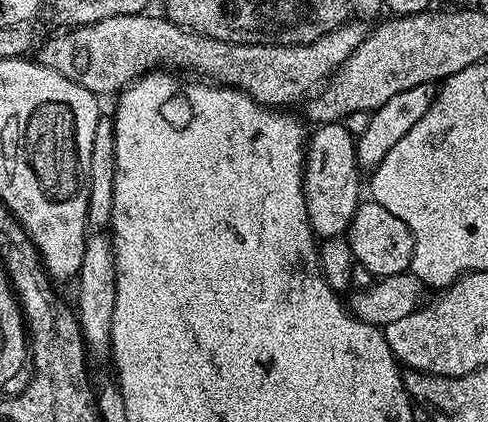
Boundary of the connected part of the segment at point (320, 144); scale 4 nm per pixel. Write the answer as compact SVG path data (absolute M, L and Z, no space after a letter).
M324 123L310 132L303 156L303 192L305 193L305 209L309 213L311 227L320 240L338 239L346 232L353 221L353 213L357 213L361 202L359 196L359 174L361 168L355 156L357 139L349 133L342 123Z

